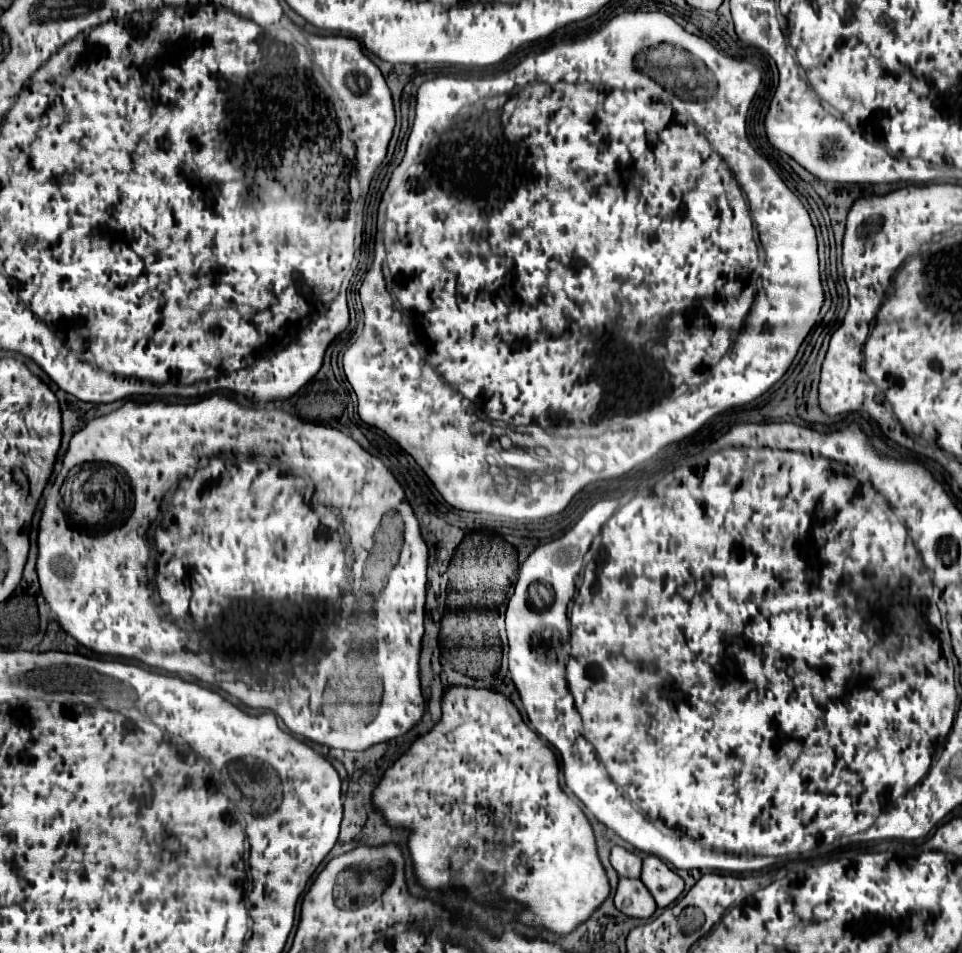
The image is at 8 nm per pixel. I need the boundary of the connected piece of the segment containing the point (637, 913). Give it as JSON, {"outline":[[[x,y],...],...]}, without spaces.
{"outline":[[[621,878],[615,894],[615,906],[631,918],[651,918],[655,912],[655,900],[641,880]]]}

